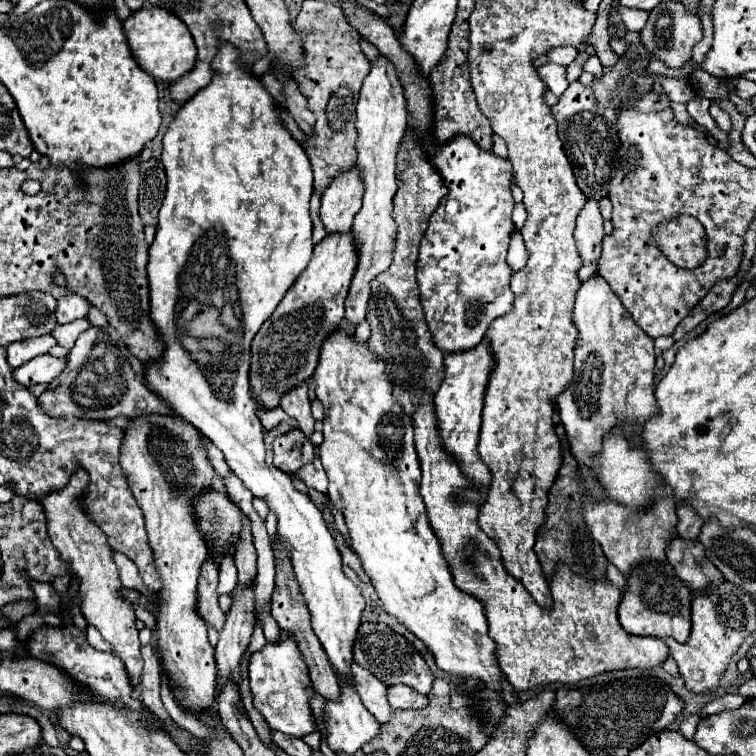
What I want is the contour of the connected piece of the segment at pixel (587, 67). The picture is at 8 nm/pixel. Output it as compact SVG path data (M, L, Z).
M593 55L589 60L586 60L583 71L589 71L596 79L601 79L603 76L603 67L596 55Z

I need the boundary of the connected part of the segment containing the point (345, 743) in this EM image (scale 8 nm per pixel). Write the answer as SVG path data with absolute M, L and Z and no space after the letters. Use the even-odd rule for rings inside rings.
M339 680L341 694L337 700L325 700L323 720L327 726L327 744L333 752L355 754L365 742L379 732L379 722L361 706L357 690Z

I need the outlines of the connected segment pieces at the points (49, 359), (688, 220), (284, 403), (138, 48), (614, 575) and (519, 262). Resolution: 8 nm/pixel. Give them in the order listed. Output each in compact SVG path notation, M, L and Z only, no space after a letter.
M43 354L29 360L25 366L15 368L15 378L23 386L31 386L39 382L49 384L65 370L65 366L67 366L67 358L55 358L55 356Z
M675 216L659 222L651 230L657 248L679 268L697 268L707 258L707 236L693 216Z
M307 382L295 386L289 390L289 394L285 394L281 398L281 408L297 420L297 426L303 430L305 436L311 436L313 432L313 416L309 410L309 396L307 396Z
M145 6L145 8L133 12L123 22L123 32L127 36L129 48L133 50L133 56L137 58L137 64L145 72L149 72L153 78L173 82L193 68L193 62L197 56L195 42L189 34L187 26L173 12L157 8L157 6Z
M607 562L607 578L609 578L613 584L617 584L617 586L621 588L621 592L625 592L625 588L627 588L627 586L625 586L625 576L623 576L613 564L609 564L609 562Z
M515 230L513 238L510 240L507 262L511 266L513 271L518 271L527 264L529 253L523 244L523 238L521 238L521 232Z

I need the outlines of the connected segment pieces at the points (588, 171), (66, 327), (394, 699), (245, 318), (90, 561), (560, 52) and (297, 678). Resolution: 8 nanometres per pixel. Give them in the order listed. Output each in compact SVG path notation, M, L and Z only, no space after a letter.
M573 82L559 96L559 102L553 106L553 116L557 120L557 130L563 142L563 150L567 154L569 164L573 166L573 174L581 192L587 196L587 200L597 200L597 202L609 196L609 184L615 178L617 150L621 148L621 140L617 134L619 110L599 108L591 86Z
M83 318L83 320L75 320L75 322L69 322L69 324L57 324L55 330L49 332L49 334L57 340L59 346L71 350L73 344L75 344L75 340L77 340L77 336L79 336L85 328L89 328L89 320L87 320L87 318Z
M395 684L395 686L387 686L387 700L391 704L391 708L409 708L409 710L419 710L427 706L427 696L419 694L417 690L413 690L411 686L405 684Z
M219 42L217 44L217 54L211 60L211 70L215 72L213 80L209 82L209 86L205 86L203 90L197 90L195 96L191 96L181 110L175 114L175 120L171 122L165 138L163 138L163 168L167 174L167 190L165 190L165 200L163 206L159 210L159 224L157 224L157 234L153 240L153 246L149 250L149 290L151 290L151 318L153 324L157 326L161 338L165 340L167 348L161 360L151 362L149 366L145 366L145 384L159 394L165 402L171 404L173 412L183 416L189 424L193 424L203 436L207 436L223 454L225 460L229 464L229 468L243 480L243 484L253 492L253 496L257 498L267 498L269 508L277 514L279 522L277 522L277 534L283 540L285 548L289 550L293 568L295 568L295 576L301 584L301 594L309 606L311 612L311 622L313 622L313 630L317 634L317 638L321 640L329 662L333 664L335 672L339 674L339 678L347 678L351 680L349 674L349 664L353 662L353 636L357 636L357 626L361 624L361 612L365 608L365 600L361 594L361 588L355 586L341 570L341 554L335 546L335 540L331 536L331 532L327 530L327 524L323 520L321 510L311 502L311 498L307 494L301 494L293 488L293 482L289 478L289 474L285 474L283 470L277 470L275 466L267 466L265 464L265 444L263 444L263 426L257 418L257 404L251 396L251 388L249 388L249 350L251 350L251 340L255 338L257 330L263 326L263 322L273 314L273 310L277 308L277 304L281 302L281 298L285 296L285 292L293 286L293 282L297 280L297 276L305 270L305 266L309 264L311 258L311 250L313 250L313 242L311 242L311 218L309 218L309 198L313 194L313 172L311 172L311 162L305 154L305 150L301 148L301 144L297 140L293 140L291 132L285 128L285 124L279 120L277 116L277 108L275 102L271 98L271 94L267 92L267 88L263 86L261 78L255 78L249 66L241 66L241 52L229 44L229 42Z
M77 470L75 476L69 480L65 490L53 492L43 498L43 508L47 514L47 528L53 546L61 552L61 558L71 564L73 576L81 578L79 594L81 594L81 612L89 624L93 624L101 636L111 642L113 652L123 660L127 674L133 682L133 686L139 686L139 676L143 668L143 658L141 658L141 644L139 644L139 632L135 628L135 610L133 606L117 594L121 588L121 580L117 574L117 566L113 562L113 550L105 542L105 536L101 534L99 526L83 512L79 506L79 496L85 492L89 482L89 476L85 470Z
M563 46L563 48L557 48L555 52L549 52L547 54L551 62L555 64L563 64L563 66L569 66L573 62L573 58L577 56L577 50L575 48L569 48L569 46Z
M283 630L283 642L279 644L267 644L263 650L251 654L249 658L249 686L253 694L253 706L263 714L265 722L271 730L279 730L289 736L305 736L309 732L315 732L315 722L311 720L311 682L309 672L305 666L305 660L301 658L301 652L297 650L297 644L293 638Z

